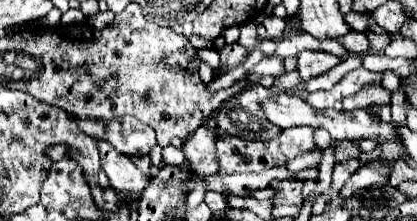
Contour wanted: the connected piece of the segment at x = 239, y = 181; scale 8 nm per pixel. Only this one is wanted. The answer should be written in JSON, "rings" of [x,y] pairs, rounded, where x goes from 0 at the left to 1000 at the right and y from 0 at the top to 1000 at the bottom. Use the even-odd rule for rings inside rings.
{"rings":[[[676,747],[628,783],[561,783],[535,796],[520,787],[496,805],[489,851],[494,864],[549,869],[576,891],[590,891],[607,864],[635,851],[655,810],[760,810],[760,792],[765,792],[765,756],[736,756],[736,765],[717,774],[717,792],[698,792],[686,751]]]}

